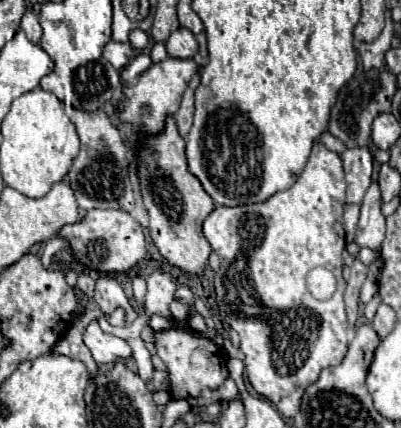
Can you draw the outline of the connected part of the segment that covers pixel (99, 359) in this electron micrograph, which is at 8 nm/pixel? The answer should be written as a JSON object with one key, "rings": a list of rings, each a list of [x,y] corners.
{"rings":[[[98,322],[88,324],[88,328],[84,330],[84,342],[88,346],[88,350],[92,352],[92,358],[96,360],[96,364],[112,364],[120,358],[128,358],[132,354],[130,346],[126,340],[116,338],[112,334],[104,334],[98,326]]]}

